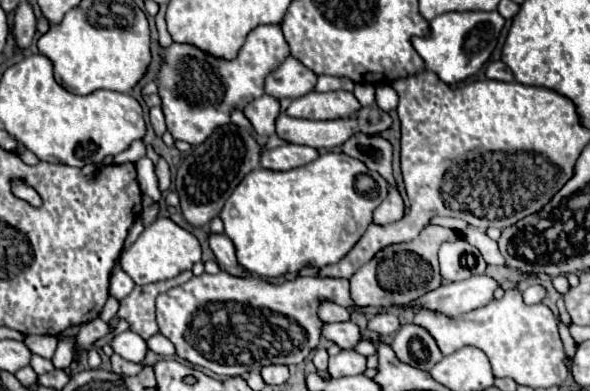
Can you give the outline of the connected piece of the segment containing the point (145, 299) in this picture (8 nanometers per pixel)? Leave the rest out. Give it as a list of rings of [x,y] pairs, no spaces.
[[[183,271],[177,277],[167,279],[167,281],[137,285],[125,299],[121,299],[117,315],[107,323],[109,329],[115,329],[117,321],[125,319],[129,323],[131,331],[141,335],[143,339],[149,339],[151,335],[159,333],[157,321],[155,321],[155,299],[157,299],[157,295],[175,287],[175,285],[181,285],[181,283],[189,281],[191,277],[193,277],[191,271]]]

